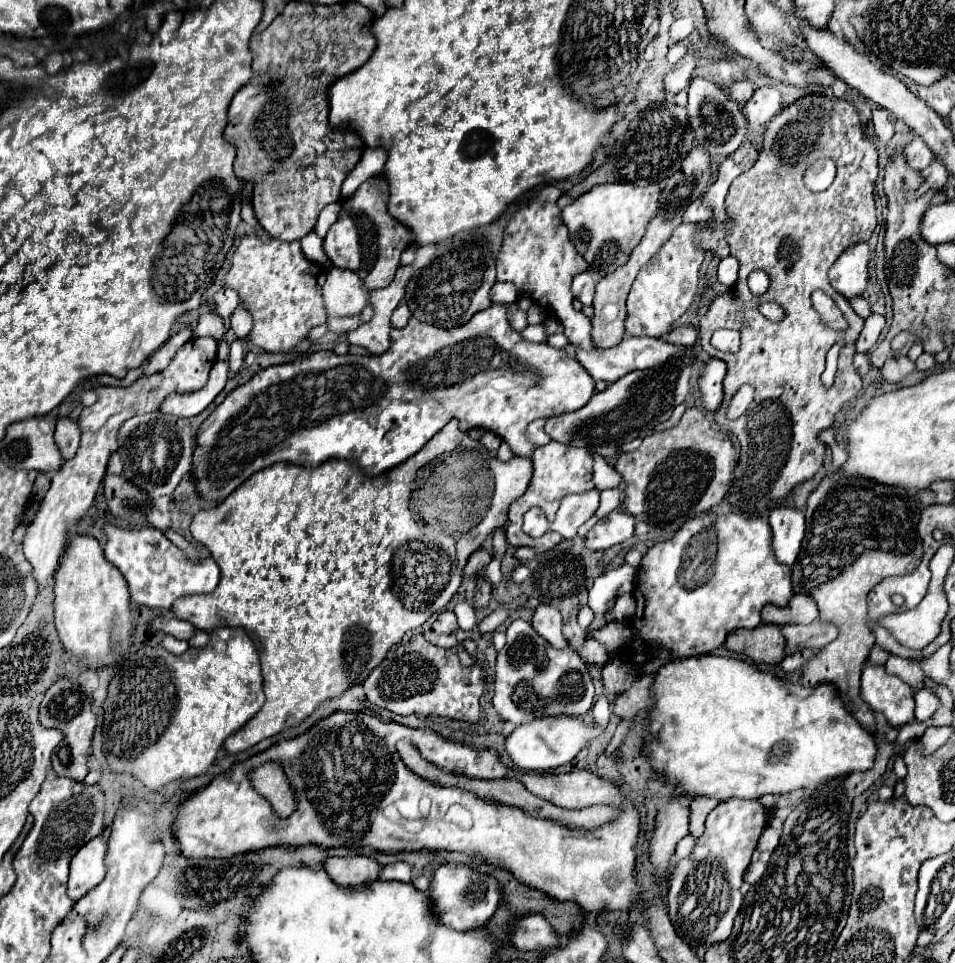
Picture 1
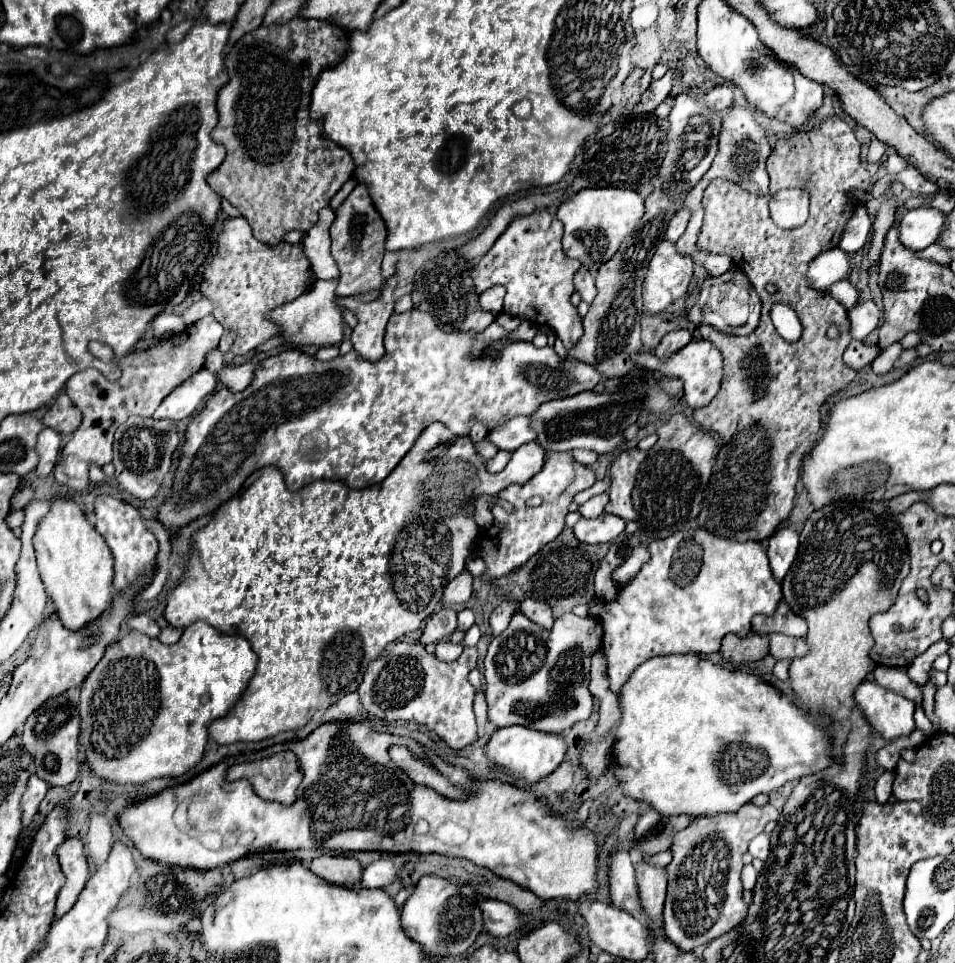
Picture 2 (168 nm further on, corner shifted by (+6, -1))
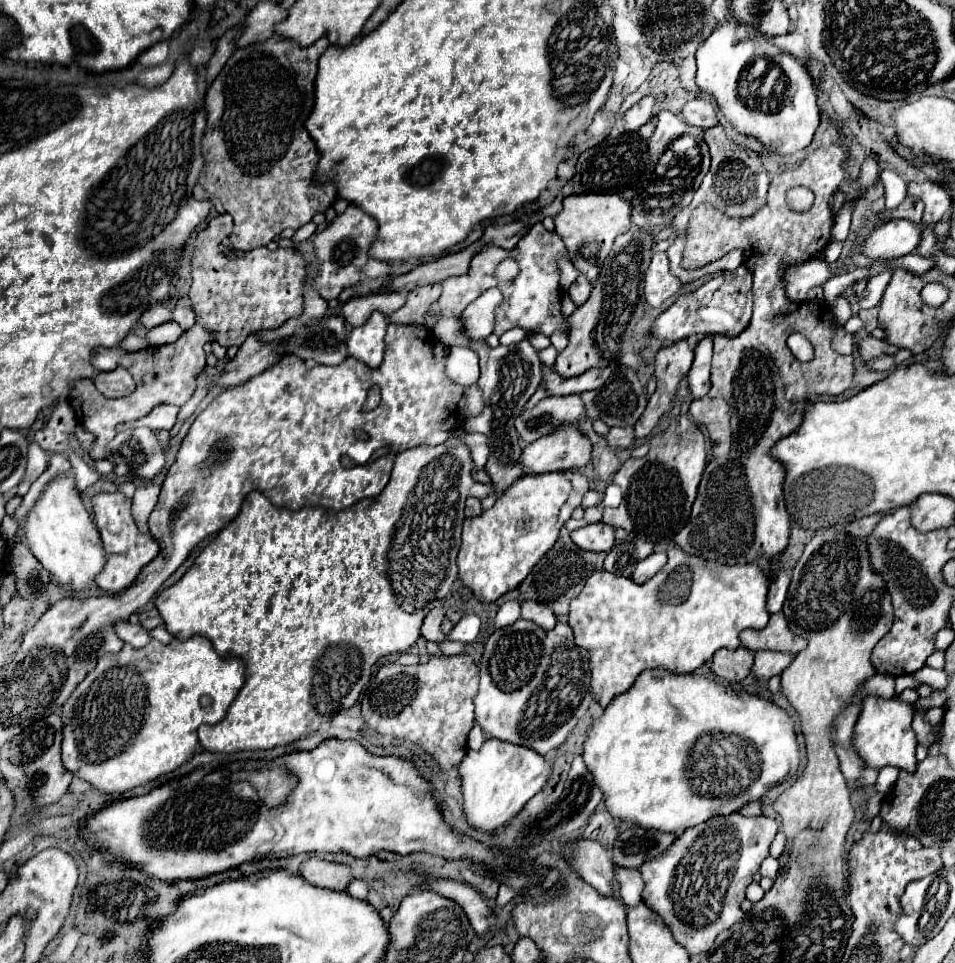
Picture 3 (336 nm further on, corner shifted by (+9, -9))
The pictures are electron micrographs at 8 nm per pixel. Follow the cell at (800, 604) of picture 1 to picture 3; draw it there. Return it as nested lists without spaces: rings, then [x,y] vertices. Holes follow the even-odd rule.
[[[772,614],[768,626],[762,630],[742,630],[740,644],[752,652],[774,650],[774,652],[798,654],[800,650],[806,648],[806,640],[794,636],[788,630],[784,614]]]

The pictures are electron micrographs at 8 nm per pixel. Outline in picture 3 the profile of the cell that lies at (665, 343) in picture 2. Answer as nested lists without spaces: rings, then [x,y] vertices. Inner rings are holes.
[[[678,340],[674,344],[664,346],[656,354],[656,382],[658,388],[654,396],[648,400],[648,406],[642,418],[636,422],[636,438],[648,438],[658,424],[660,416],[668,414],[674,406],[674,396],[678,390],[680,380],[688,374],[694,360],[694,350],[688,346],[686,340]]]

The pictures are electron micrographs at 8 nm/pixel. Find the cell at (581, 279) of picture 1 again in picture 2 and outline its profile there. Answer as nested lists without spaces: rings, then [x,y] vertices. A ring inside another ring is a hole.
[[[581,268],[575,274],[575,290],[579,292],[583,302],[591,304],[595,298],[595,276],[593,276],[593,272],[589,272],[587,268]]]

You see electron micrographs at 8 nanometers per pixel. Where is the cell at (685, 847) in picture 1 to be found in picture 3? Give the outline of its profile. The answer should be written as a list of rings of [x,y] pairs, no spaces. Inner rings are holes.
[[[614,866],[616,882],[618,882],[618,894],[626,906],[638,906],[642,900],[640,894],[644,890],[644,882],[640,876],[640,870],[626,870],[620,866]]]

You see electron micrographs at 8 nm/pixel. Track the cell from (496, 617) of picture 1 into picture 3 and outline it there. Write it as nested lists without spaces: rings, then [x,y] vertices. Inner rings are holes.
[[[450,640],[440,642],[438,648],[442,650],[442,654],[462,654],[462,652],[466,652],[466,646],[462,642],[450,642]]]

